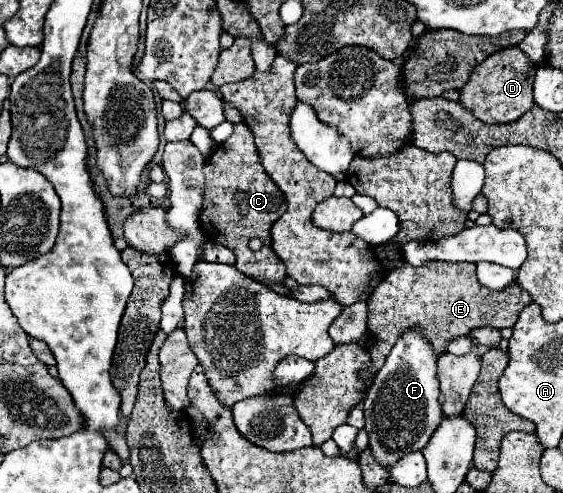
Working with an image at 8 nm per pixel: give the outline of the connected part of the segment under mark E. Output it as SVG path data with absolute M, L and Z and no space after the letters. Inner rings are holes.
M429 261L421 267L403 263L399 269L391 271L367 299L367 333L373 341L365 347L371 357L371 365L361 371L361 379L369 381L377 375L385 357L405 329L421 329L433 345L433 351L445 353L449 341L455 337L465 337L477 327L513 327L521 309L531 301L531 295L519 289L517 283L503 291L489 291L481 287L475 277L473 263Z

